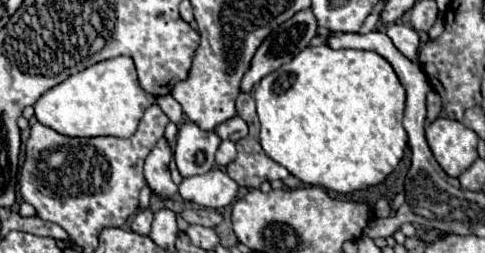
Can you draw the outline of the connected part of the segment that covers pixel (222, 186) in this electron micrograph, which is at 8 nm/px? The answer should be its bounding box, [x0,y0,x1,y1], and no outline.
[179,169,239,209]

